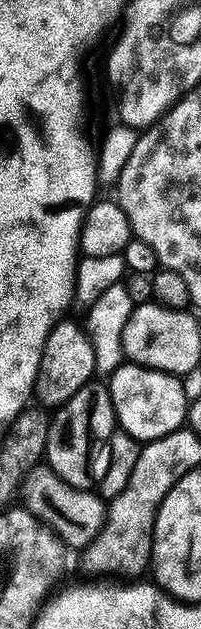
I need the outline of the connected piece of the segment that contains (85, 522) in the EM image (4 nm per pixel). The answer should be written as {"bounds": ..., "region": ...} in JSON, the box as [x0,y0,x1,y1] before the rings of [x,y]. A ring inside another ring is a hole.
{"bounds":[22,463,106,551],"region":[[[44,463],[35,465],[28,473],[22,486],[22,505],[47,525],[69,550],[83,551],[100,534],[106,518],[106,501],[99,492],[66,483]]]}

